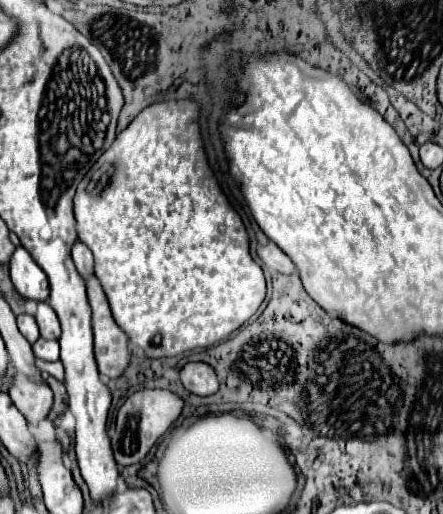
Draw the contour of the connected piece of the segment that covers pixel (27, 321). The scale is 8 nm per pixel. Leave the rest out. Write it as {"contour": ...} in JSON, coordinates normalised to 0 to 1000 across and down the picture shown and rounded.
{"contour":[[[43,613],[38,617],[38,636],[47,644],[47,652],[65,663],[65,667],[79,667],[88,660],[88,636],[79,628],[79,617],[70,613]]]}

